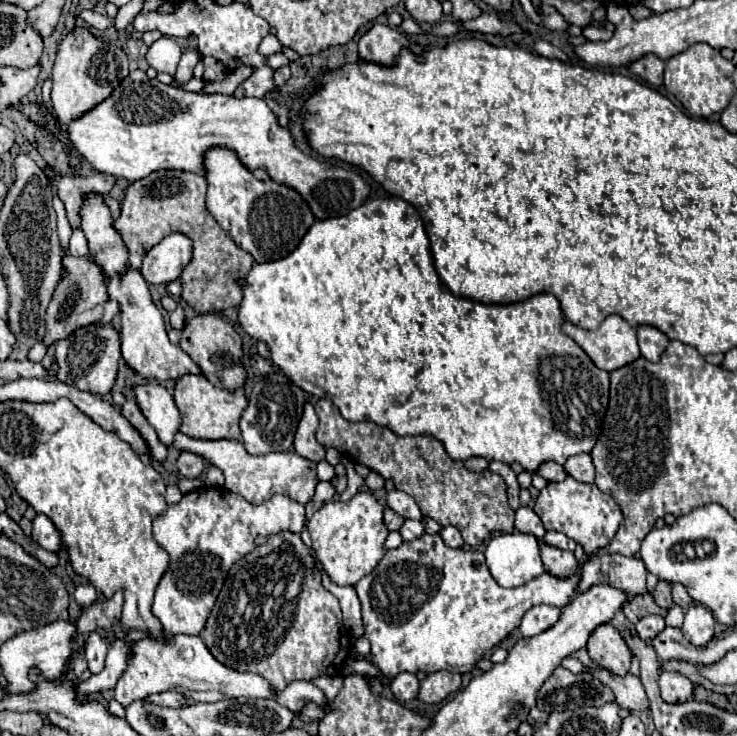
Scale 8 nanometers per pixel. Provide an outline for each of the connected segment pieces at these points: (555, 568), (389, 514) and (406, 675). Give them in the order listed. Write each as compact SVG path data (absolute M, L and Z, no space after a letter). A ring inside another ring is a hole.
M541 542L541 558L543 558L545 570L553 576L569 578L569 576L575 576L579 572L579 562L575 560L573 552L569 552L569 550L551 548L551 546Z
M385 508L385 518L383 518L383 522L385 522L385 526L387 526L389 530L399 530L401 524L405 522L405 518L403 518L403 516L397 516L397 512L393 512L391 508Z
M401 672L391 680L391 692L397 700L413 700L419 694L419 680L411 672Z

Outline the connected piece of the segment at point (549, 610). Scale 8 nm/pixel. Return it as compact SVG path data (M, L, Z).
M533 606L525 616L523 616L523 622L519 626L521 634L525 638L531 638L531 636L537 636L545 630L549 630L553 624L557 624L557 620L561 618L561 610L557 606Z

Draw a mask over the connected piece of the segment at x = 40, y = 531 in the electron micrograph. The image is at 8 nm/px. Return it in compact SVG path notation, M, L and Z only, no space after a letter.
M37 514L35 520L33 520L33 534L31 538L45 550L49 552L59 552L63 550L63 540L61 540L61 534L59 530L55 528L55 524L43 516L43 514Z

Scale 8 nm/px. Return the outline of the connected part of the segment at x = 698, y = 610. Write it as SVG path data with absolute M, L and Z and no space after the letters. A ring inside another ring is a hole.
M693 604L685 612L685 622L683 622L681 630L683 630L683 636L693 646L703 646L703 644L707 644L713 638L715 618L713 618L713 614L705 606Z

